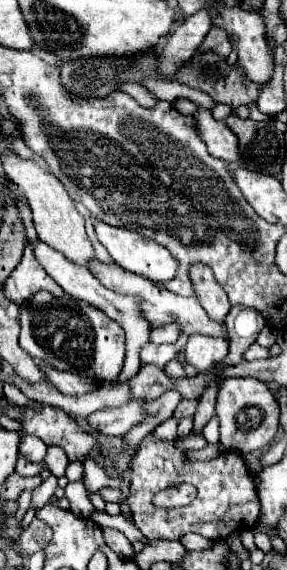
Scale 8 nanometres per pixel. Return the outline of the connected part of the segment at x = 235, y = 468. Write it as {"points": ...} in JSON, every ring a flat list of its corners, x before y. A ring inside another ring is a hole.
{"points":[[149,434,139,444,139,450,131,460,131,468,131,492,127,496,127,504,133,512,135,526,145,538,175,540,187,532,197,532,209,540,225,540,239,530,253,528,259,520,261,502,255,480,247,470,243,456,235,452,221,452,209,462,191,462,185,452,175,450,173,442,157,442],[165,470,177,470,177,484,189,482,197,488,197,496,191,504,181,508,157,508,153,504,153,496,165,488]]}

